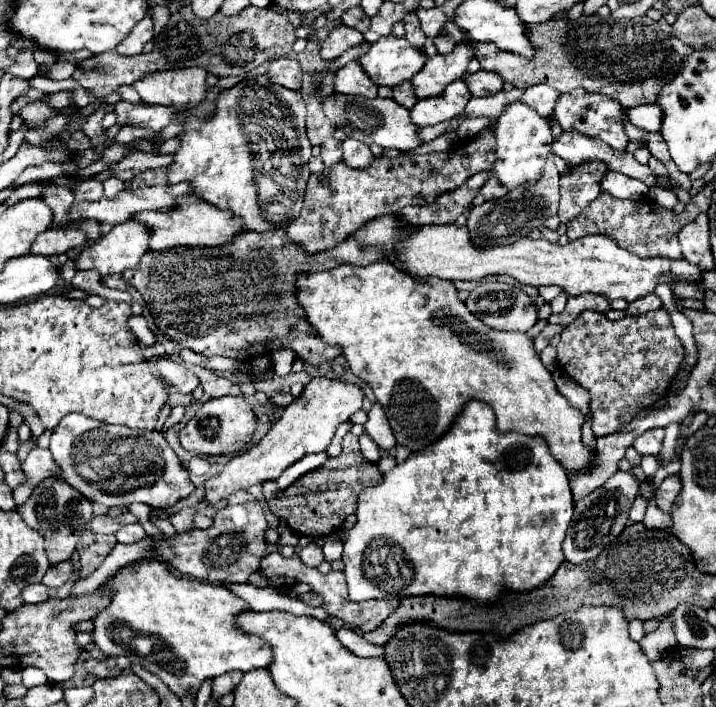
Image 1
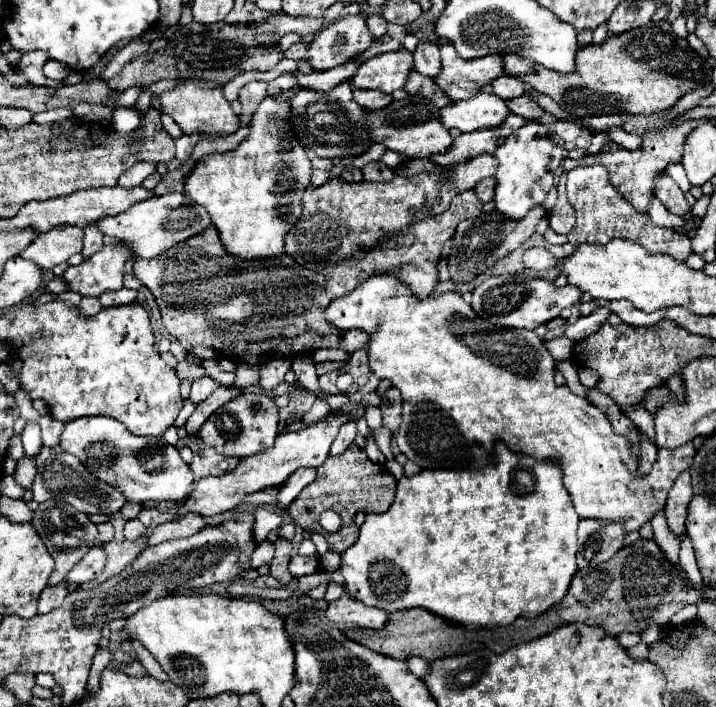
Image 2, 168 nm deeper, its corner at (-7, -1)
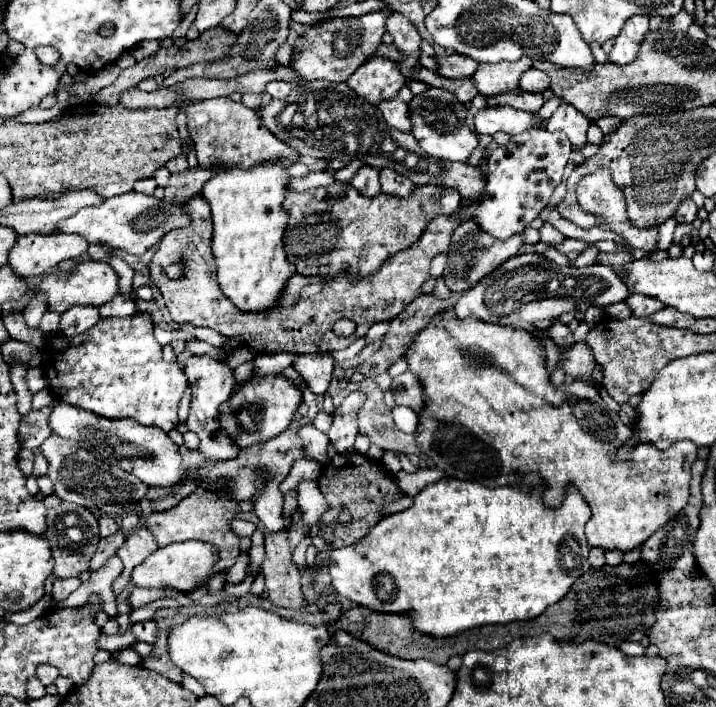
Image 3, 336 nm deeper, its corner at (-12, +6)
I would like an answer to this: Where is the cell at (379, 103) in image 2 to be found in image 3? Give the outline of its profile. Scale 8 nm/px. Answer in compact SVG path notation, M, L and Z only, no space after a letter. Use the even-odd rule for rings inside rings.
M404 86L396 98L390 98L390 100L382 100L378 104L384 120L396 128L396 130L402 130L402 132L410 132L410 120L408 120L408 102L412 100L412 92L408 86Z

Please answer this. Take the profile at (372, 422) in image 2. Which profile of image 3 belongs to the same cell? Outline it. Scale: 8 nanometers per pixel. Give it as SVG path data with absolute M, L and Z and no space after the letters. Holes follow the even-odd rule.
M350 392L344 402L336 408L334 422L328 430L328 438L336 452L350 452L354 450L354 438L358 436L358 424L356 424L356 412L366 402L364 392Z

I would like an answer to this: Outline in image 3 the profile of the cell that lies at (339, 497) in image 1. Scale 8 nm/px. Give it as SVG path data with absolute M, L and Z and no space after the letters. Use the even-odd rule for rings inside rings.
M358 458L358 464L350 462L346 466L340 466L340 464L336 464L336 462L330 460L322 468L322 474L318 478L318 488L320 488L320 492L330 502L330 510L324 512L320 520L326 526L330 526L332 532L334 532L334 540L330 542L334 548L342 548L342 546L358 542L368 532L368 528L372 528L372 524L376 524L376 520L380 520L380 516L382 516L382 504L390 502L390 500L396 500L396 498L402 496L402 492L396 486L394 476L386 470L386 466L380 460L372 462L368 458ZM338 506L346 506L350 510L352 522L348 526L336 524L334 516L338 516Z

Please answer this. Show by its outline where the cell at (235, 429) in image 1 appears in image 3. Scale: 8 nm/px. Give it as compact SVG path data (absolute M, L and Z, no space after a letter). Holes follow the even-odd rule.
M266 376L248 382L240 392L234 392L220 406L220 428L230 434L230 438L240 446L248 448L254 444L264 444L278 436L290 422L292 412L298 408L302 392L294 386L294 382L284 376Z

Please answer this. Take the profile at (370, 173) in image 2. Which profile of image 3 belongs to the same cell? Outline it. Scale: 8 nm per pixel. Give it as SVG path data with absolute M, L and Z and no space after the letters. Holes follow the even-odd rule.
M392 168L380 170L380 184L386 194L394 194L394 196L408 196L414 188L414 184L408 176L402 176L402 174L394 172Z

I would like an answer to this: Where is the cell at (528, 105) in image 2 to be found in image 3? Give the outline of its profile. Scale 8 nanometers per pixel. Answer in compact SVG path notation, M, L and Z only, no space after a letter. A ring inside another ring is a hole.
M510 90L510 92L502 92L488 98L488 106L512 106L532 114L536 114L542 108L542 104L544 104L542 94L532 94L522 90Z

